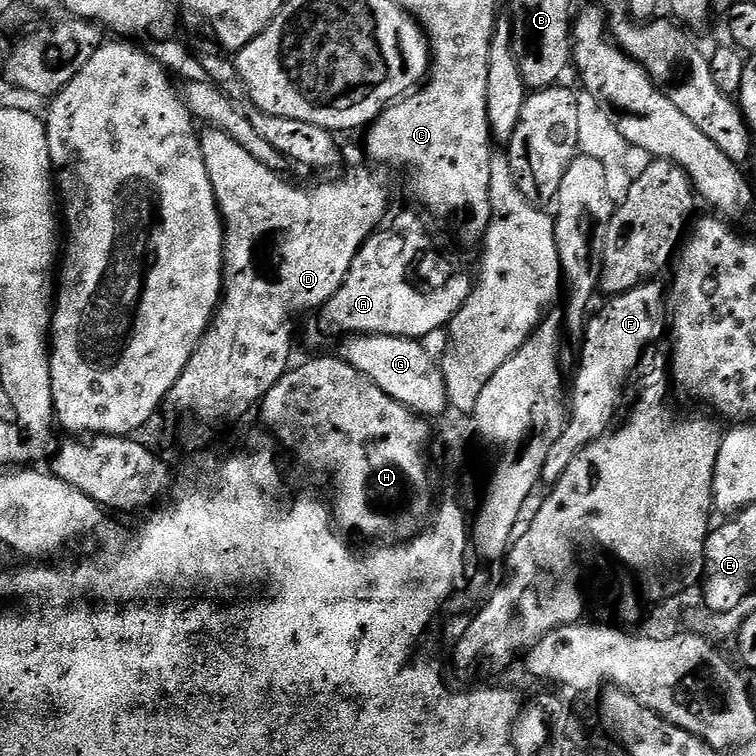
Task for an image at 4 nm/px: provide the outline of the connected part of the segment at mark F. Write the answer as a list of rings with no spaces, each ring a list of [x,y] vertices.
[[[645,282],[628,292],[613,295],[609,299],[612,301],[587,321],[580,344],[584,344],[580,348],[580,365],[576,368],[576,378],[570,382],[567,422],[546,458],[545,471],[564,472],[564,464],[570,464],[581,449],[611,427],[633,379],[632,371],[639,366],[644,351],[663,332],[665,335],[670,324],[669,301],[664,301],[664,288],[656,283]]]

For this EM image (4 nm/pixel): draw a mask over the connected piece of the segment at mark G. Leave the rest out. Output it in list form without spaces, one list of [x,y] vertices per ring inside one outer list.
[[[349,335],[348,340],[338,349],[341,360],[346,361],[354,370],[366,374],[378,390],[390,394],[399,404],[404,404],[421,418],[435,416],[440,418],[449,408],[447,388],[439,363],[427,352],[421,341],[397,336],[357,336]]]

